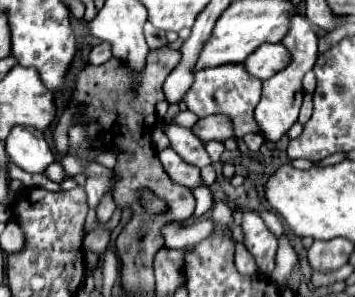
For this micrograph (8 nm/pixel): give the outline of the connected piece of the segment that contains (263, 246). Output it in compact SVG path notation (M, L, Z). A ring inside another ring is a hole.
M253 211L243 213L241 227L245 231L247 251L255 257L255 263L257 263L259 270L270 275L275 267L277 243L279 243L277 237L269 231L269 227L263 223L263 219Z

